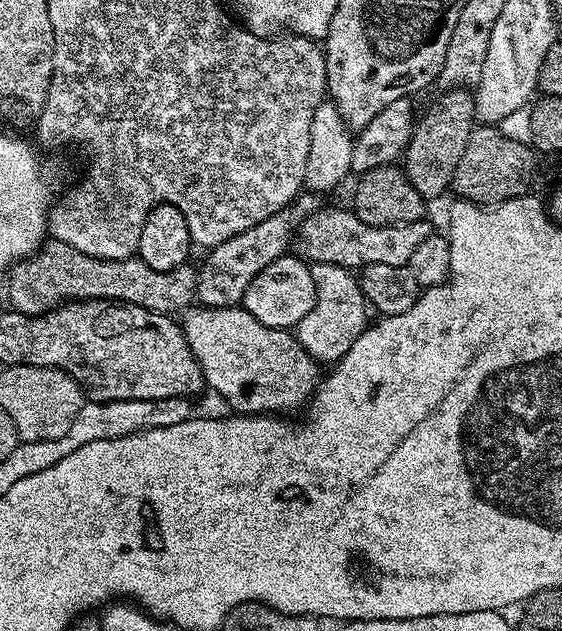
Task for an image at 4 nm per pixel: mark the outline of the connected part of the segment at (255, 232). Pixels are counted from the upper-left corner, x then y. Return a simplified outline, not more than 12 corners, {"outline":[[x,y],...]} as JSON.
{"outline":[[316,194],[234,234],[199,269],[196,300],[239,305],[246,286],[289,251],[294,219],[321,207]]}

